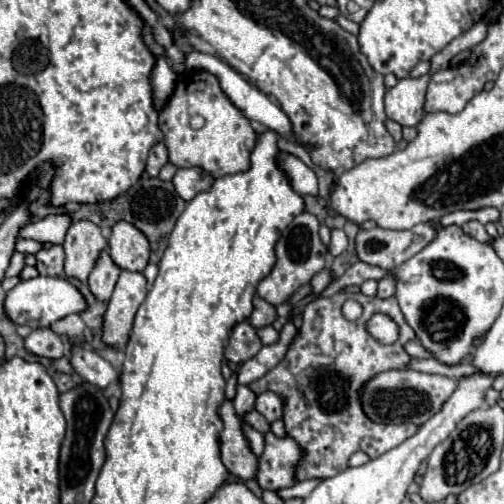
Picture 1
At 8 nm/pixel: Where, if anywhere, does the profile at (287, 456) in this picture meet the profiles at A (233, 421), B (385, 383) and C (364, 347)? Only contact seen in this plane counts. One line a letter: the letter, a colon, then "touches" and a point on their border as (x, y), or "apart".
A: touches (258, 467)
B: apart
C: touches (302, 456)

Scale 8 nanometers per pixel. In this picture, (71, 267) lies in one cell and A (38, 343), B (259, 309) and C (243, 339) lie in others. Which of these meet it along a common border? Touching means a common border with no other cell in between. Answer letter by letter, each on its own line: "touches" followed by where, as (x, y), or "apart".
A: apart
B: apart
C: apart

